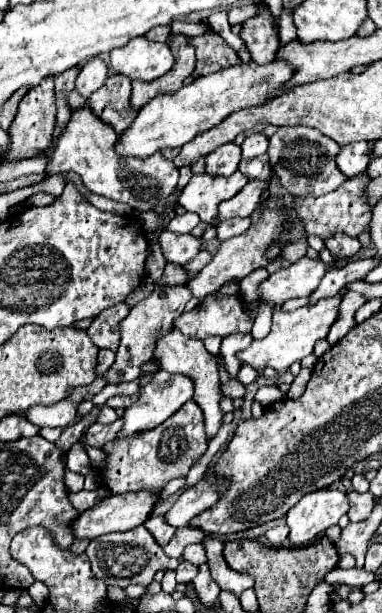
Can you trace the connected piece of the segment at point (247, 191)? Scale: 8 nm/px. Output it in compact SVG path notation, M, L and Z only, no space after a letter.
M252 180L252 182L248 182L248 184L244 186L244 190L238 192L236 198L232 198L232 200L228 200L228 202L222 202L220 208L218 208L218 212L220 212L220 222L224 222L224 220L228 220L228 218L236 218L236 216L240 216L240 218L250 216L250 214L258 208L260 196L262 196L262 192L268 188L268 184L270 184L270 180L266 180L266 182L262 182L262 180Z

